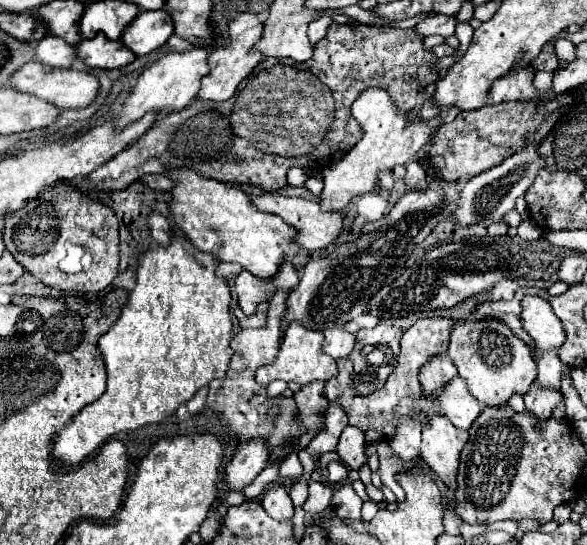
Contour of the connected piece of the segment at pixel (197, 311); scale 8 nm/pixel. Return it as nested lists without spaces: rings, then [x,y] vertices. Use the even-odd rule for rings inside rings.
[[[173,234],[171,244],[169,244],[167,248],[157,246],[155,250],[149,250],[149,252],[141,254],[141,262],[139,262],[139,268],[137,268],[137,286],[133,288],[133,292],[131,292],[131,296],[129,296],[129,302],[125,304],[125,308],[123,308],[119,320],[117,320],[117,322],[109,328],[109,332],[103,334],[101,340],[99,340],[99,352],[101,352],[103,360],[105,360],[105,366],[107,366],[107,370],[109,370],[107,390],[105,390],[105,394],[103,394],[99,400],[87,404],[87,406],[85,406],[85,408],[83,408],[59,434],[57,434],[55,446],[53,446],[53,460],[55,460],[55,464],[57,464],[59,468],[63,468],[63,466],[71,468],[71,466],[81,464],[81,462],[83,462],[87,456],[91,456],[101,444],[105,444],[111,436],[115,436],[115,434],[119,434],[119,432],[131,432],[131,430],[137,430],[137,428],[147,426],[147,424],[161,424],[161,422],[163,422],[167,416],[171,416],[181,404],[189,402],[189,400],[193,398],[193,394],[195,394],[199,388],[203,388],[203,386],[207,386],[211,380],[223,378],[223,376],[227,374],[229,360],[231,360],[231,356],[233,356],[233,350],[229,348],[229,340],[231,340],[231,334],[229,334],[229,332],[231,332],[231,328],[233,328],[233,322],[231,322],[231,292],[229,292],[229,286],[225,284],[225,280],[215,276],[215,268],[217,268],[217,260],[215,260],[211,254],[205,254],[205,252],[197,250],[189,240],[185,240],[185,238],[179,236],[179,234]]]

